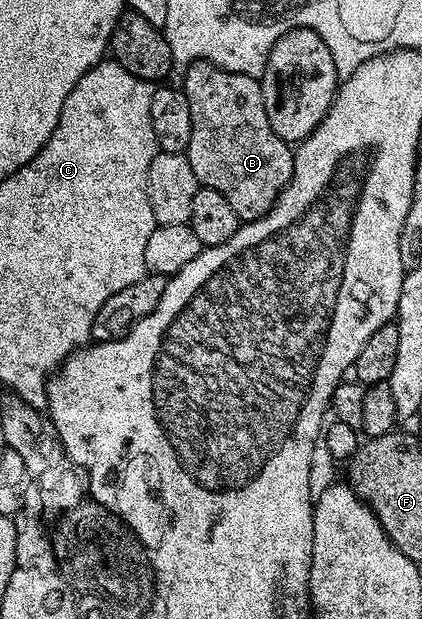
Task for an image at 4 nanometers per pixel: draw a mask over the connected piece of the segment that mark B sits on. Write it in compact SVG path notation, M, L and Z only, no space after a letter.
M198 59L195 63L186 64L184 71L187 72L183 75L181 90L189 101L189 117L193 117L193 129L189 133L189 145L185 154L189 165L193 165L193 173L198 177L202 186L209 189L217 189L217 193L221 193L221 197L225 197L225 201L229 201L229 205L233 208L233 213L237 213L237 217L243 223L251 223L255 219L260 219L262 215L269 213L271 206L279 200L279 194L289 185L295 168L295 153L292 144L286 143L281 137L277 137L277 133L273 133L273 125L269 125L269 113L265 113L262 82L256 76L226 71L224 67L218 67L204 59Z

